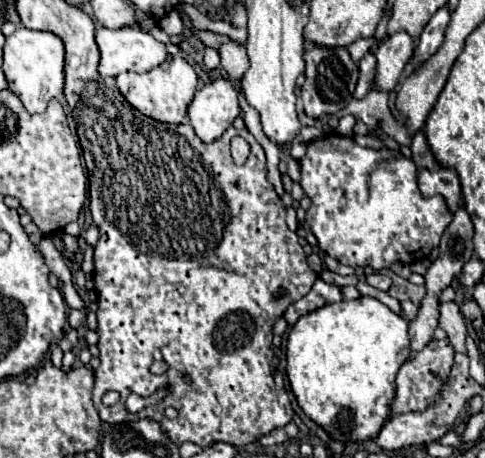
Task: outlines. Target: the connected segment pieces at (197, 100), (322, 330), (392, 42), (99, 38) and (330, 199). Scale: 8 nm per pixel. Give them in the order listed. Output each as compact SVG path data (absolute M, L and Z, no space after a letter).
M224 77L210 79L196 91L188 105L188 121L196 135L206 143L218 139L238 115L240 105L236 85Z
M372 297L328 303L302 315L288 335L286 373L302 411L332 439L368 441L390 419L394 377L408 359L408 321Z
M398 31L384 41L374 53L378 59L378 73L374 77L374 87L390 91L396 87L398 77L414 53L414 39L406 31Z
M122 27L122 29L98 29L96 31L96 43L100 49L100 65L98 73L102 77L118 77L122 71L134 71L134 73L144 73L154 67L158 67L166 57L166 45L156 41L150 33L142 33L134 27Z
M330 133L308 143L308 153L300 159L300 185L312 201L306 221L320 249L344 265L372 265L380 271L396 261L414 263L414 255L438 247L450 223L452 213L446 209L442 197L422 197L416 185L416 165L412 159L402 155L396 159L392 157L394 153L388 149L374 151L360 147L352 137Z

